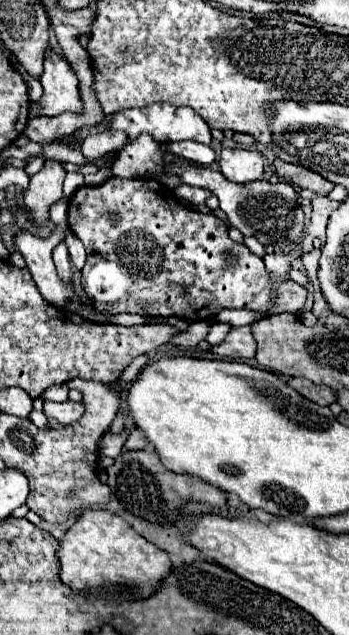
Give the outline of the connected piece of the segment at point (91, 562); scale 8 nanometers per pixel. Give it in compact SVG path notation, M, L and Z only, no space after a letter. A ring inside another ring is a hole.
M95 509L83 511L83 515L75 521L75 525L67 531L65 539L61 541L59 561L61 561L61 581L65 585L69 585L71 589L85 591L85 589L97 589L103 585L129 585L129 587L133 587L135 599L153 595L157 591L157 585L161 583L161 579L165 579L171 573L171 561L165 551L161 551L153 543L145 541L121 517L111 515L109 511L95 511Z

